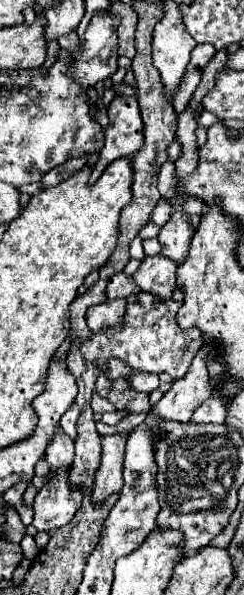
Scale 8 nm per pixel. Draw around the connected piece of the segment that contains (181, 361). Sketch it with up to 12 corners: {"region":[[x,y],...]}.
{"region":[[129,296],[121,330],[81,342],[87,362],[187,374],[203,344],[175,320],[179,302]]}

